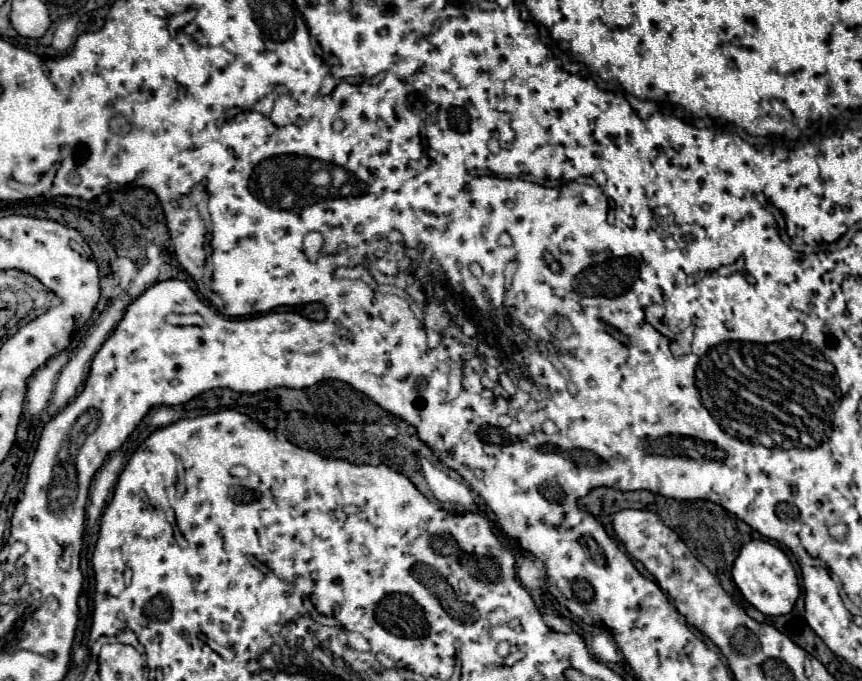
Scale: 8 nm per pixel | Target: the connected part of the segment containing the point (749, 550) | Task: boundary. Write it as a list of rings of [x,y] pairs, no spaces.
[[[750,540],[740,548],[732,566],[732,578],[740,588],[742,596],[754,608],[758,608],[762,614],[768,614],[768,616],[788,614],[794,608],[796,598],[800,594],[798,578],[790,558],[768,540]]]

